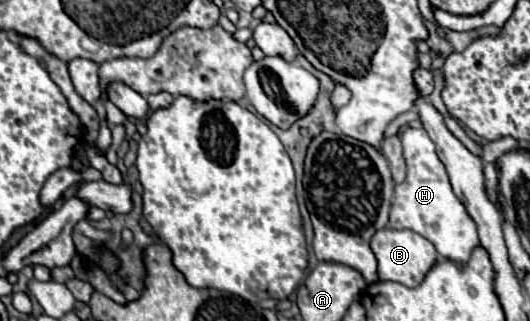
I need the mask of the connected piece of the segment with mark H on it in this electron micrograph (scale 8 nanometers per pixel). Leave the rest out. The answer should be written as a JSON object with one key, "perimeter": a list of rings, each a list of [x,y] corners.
{"perimeter":[[[410,127],[402,135],[402,145],[406,159],[406,179],[396,185],[388,225],[392,229],[412,229],[418,235],[424,235],[444,259],[466,263],[470,259],[472,249],[480,243],[478,229],[468,211],[464,209],[462,201],[454,195],[444,163],[436,155],[434,141],[428,137],[426,129]]]}

